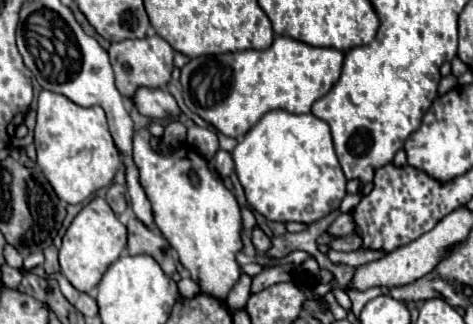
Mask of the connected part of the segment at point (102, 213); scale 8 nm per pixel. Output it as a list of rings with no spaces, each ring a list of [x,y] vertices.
[[[93,198],[71,222],[63,236],[63,246],[59,248],[61,272],[67,280],[81,292],[89,292],[99,284],[105,270],[115,262],[123,248],[127,246],[127,228],[117,220],[105,198]]]

